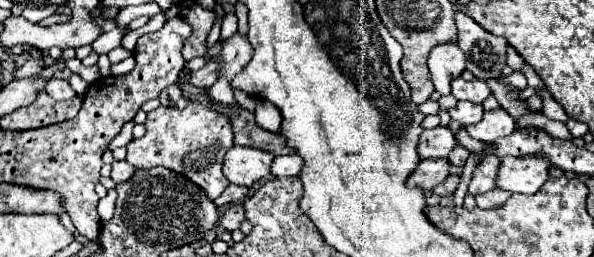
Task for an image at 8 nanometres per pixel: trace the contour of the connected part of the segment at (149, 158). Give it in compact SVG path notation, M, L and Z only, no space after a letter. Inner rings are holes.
M190 103L184 109L160 105L148 113L144 127L146 135L126 145L126 161L134 169L152 169L162 165L194 181L212 201L222 195L228 187L228 179L222 175L222 161L226 151L234 145L234 137L230 117L218 111L216 103Z

